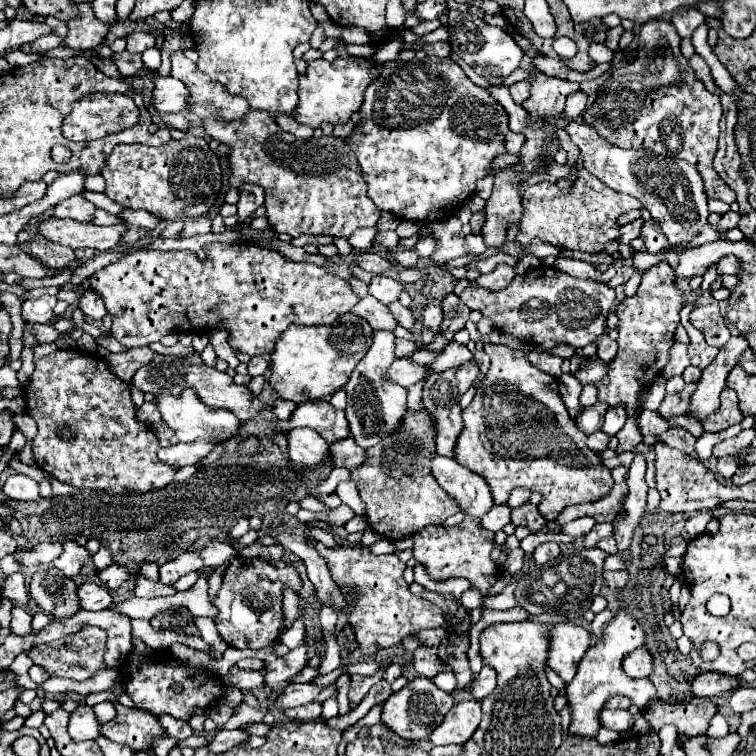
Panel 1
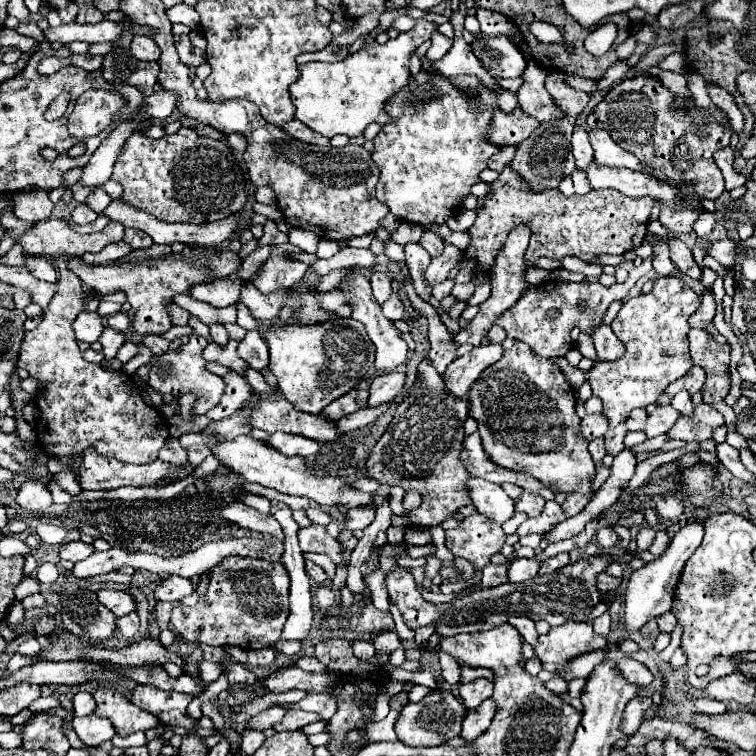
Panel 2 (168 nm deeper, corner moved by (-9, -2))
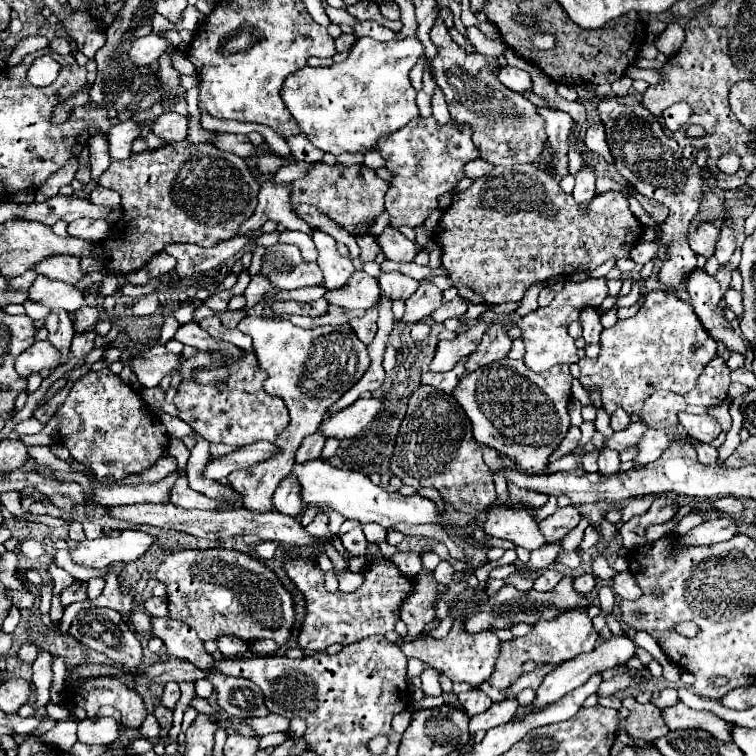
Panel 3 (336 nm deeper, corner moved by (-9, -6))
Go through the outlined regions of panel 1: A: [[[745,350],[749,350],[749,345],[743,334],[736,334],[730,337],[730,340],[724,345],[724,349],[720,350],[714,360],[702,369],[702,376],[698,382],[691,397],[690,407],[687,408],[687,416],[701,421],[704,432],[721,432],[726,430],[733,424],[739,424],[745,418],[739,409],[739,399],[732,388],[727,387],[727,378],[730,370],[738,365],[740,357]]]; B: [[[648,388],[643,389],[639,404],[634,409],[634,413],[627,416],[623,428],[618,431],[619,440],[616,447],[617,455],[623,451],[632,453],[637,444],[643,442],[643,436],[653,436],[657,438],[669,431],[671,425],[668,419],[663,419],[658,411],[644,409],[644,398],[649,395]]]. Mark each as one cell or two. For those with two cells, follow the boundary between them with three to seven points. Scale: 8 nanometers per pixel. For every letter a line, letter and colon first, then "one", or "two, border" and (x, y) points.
A: two, border (726, 386), (719, 393), (717, 409), (702, 422)
B: two, border (643, 408), (637, 417), (637, 425), (643, 435)

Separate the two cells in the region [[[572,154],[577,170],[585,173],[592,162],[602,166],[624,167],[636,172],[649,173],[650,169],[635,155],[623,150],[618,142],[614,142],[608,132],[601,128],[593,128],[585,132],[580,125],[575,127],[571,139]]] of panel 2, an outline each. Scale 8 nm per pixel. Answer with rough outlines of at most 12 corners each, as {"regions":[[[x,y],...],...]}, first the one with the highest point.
{"regions":[[[575,127],[571,139],[577,170],[585,173],[594,162],[588,132]],[[601,128],[588,132],[594,161],[649,173],[635,155],[623,150]]]}

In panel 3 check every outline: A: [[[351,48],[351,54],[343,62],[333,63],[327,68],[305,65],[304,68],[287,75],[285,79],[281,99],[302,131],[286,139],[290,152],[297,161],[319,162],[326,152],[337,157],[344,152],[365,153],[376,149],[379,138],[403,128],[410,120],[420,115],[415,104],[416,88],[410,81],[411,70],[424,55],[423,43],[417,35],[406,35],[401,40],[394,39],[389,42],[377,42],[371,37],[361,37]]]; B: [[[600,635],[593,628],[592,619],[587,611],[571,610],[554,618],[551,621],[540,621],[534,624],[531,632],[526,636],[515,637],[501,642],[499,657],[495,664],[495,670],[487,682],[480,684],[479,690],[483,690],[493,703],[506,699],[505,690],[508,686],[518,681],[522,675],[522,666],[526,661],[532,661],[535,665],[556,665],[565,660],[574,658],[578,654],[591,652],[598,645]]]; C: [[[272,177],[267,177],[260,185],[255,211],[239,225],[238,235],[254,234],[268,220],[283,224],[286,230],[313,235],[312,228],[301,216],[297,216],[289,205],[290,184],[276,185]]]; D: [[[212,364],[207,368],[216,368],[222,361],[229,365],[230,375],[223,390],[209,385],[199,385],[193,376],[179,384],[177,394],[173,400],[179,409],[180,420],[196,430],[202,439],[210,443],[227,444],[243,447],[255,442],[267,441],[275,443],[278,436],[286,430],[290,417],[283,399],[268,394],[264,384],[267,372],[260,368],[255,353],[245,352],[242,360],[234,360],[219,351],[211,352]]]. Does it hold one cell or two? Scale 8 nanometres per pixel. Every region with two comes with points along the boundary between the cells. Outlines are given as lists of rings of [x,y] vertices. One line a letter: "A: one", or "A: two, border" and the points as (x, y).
A: two, border (301, 133), (306, 136), (312, 145), (325, 152)
B: one
C: one
D: one

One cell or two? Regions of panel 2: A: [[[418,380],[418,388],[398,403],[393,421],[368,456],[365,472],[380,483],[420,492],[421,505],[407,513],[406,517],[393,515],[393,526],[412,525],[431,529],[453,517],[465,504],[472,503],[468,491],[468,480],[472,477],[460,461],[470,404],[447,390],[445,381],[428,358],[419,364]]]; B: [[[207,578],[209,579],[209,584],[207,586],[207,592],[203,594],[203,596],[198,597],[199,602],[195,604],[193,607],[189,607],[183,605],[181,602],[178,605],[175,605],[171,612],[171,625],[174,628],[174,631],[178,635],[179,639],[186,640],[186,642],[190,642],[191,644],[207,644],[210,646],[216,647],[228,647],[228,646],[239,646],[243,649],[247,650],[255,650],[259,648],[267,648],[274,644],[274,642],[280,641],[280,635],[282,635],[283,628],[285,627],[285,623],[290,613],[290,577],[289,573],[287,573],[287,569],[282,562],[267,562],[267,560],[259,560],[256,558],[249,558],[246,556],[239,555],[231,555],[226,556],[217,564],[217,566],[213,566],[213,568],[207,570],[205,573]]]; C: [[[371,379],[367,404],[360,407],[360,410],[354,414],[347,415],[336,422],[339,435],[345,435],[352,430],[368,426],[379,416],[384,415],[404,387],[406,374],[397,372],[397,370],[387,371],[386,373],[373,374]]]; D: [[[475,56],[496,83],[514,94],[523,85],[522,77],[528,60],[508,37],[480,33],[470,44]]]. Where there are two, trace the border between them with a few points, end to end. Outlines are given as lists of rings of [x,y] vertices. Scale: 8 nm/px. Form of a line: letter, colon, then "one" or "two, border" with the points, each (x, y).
A: one
B: one
C: two, border (391, 403), (387, 402), (372, 407), (364, 407)
D: two, border (486, 69), (499, 77), (515, 78), (519, 75), (521, 76)

